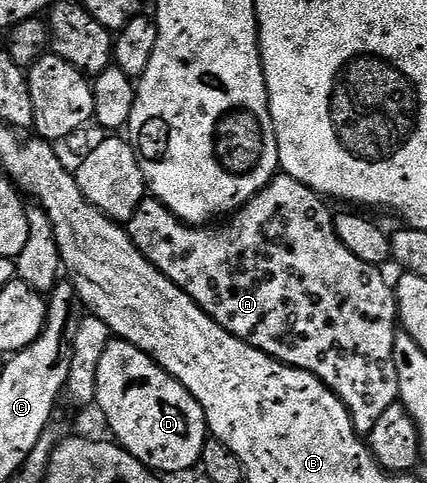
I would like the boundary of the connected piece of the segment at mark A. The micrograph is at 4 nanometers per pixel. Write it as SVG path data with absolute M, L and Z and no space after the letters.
M284 174L275 175L274 179L262 191L258 191L239 211L233 212L225 220L223 227L214 225L191 225L183 223L153 197L147 197L140 201L136 213L132 213L128 224L130 240L136 245L136 249L145 259L160 273L164 273L178 288L200 308L205 315L212 317L228 333L232 333L238 339L242 339L248 345L260 349L265 355L273 359L279 359L288 367L299 367L302 371L312 373L322 382L348 409L352 417L352 425L359 435L366 437L376 421L383 416L389 406L397 404L398 378L396 377L396 361L392 361L392 349L394 348L394 336L398 323L398 300L393 286L386 284L386 279L381 275L379 268L372 263L360 261L356 253L344 249L340 237L334 228L334 215L326 208L327 200L313 191L308 185L296 181Z

